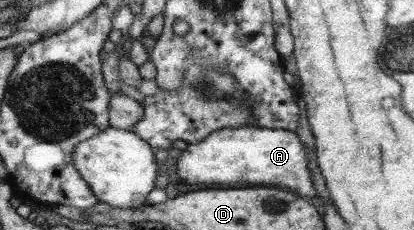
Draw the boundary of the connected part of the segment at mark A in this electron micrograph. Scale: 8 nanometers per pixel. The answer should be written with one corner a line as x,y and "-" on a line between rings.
225,128
210,133
195,144
187,144
174,167
180,181
186,185
212,183
216,189
220,185
246,181
246,185
260,183
272,188
288,187
313,200
317,192
313,187
306,148
296,132
284,129

